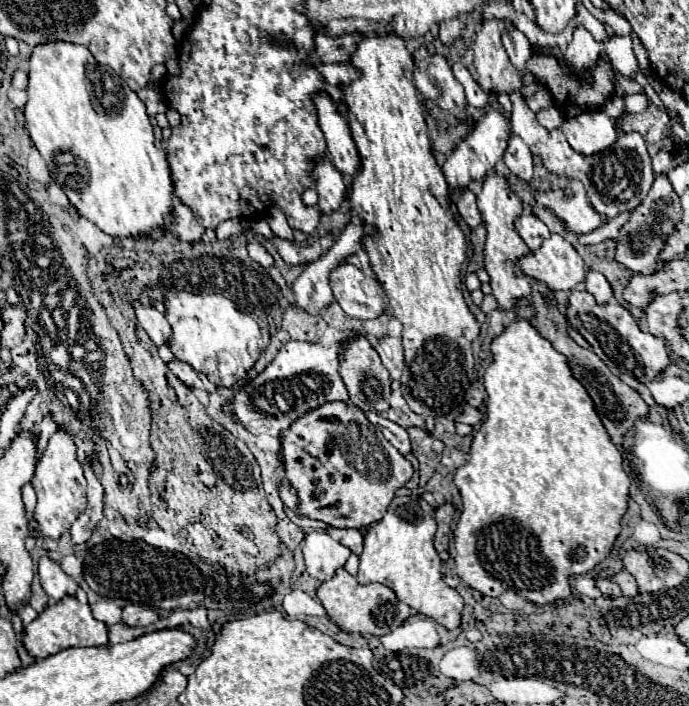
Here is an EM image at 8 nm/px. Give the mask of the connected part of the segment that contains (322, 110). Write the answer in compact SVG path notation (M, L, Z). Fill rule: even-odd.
M331 96L313 98L319 114L319 126L325 134L327 142L327 154L333 166L347 178L353 178L359 170L359 154L355 148L355 142L349 132L349 124L343 114L337 112L337 106L333 106Z

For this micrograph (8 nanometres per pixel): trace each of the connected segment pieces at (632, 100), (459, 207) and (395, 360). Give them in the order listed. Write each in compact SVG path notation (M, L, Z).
M633 94L625 98L625 112L643 112L647 108L647 96L645 94Z
M463 190L459 194L459 198L453 202L455 210L459 212L459 216L469 224L469 228L477 228L481 224L481 214L477 210L477 204L475 204L475 194L471 190Z
M385 336L385 338L381 338L379 342L373 340L373 348L375 348L377 354L381 356L383 366L389 370L391 378L393 378L393 380L399 380L401 374L403 374L403 366L405 366L405 360L403 360L403 344L401 344L401 340L399 340L399 338Z

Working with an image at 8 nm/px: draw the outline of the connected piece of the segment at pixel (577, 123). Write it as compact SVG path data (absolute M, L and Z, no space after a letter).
M587 110L573 118L567 118L561 130L567 136L571 148L585 156L599 154L617 140L613 120L601 110Z

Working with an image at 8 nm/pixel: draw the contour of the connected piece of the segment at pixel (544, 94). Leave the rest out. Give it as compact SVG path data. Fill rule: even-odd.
M543 86L537 90L537 94L533 98L525 98L525 100L527 100L527 104L531 106L533 112L539 112L543 108L551 108L553 106L553 98L549 96L549 92Z

